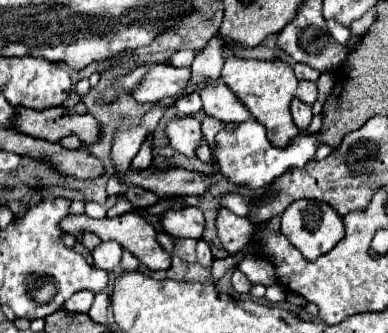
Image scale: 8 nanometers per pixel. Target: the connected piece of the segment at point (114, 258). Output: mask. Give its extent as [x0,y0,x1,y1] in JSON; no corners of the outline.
[92,241,122,273]

